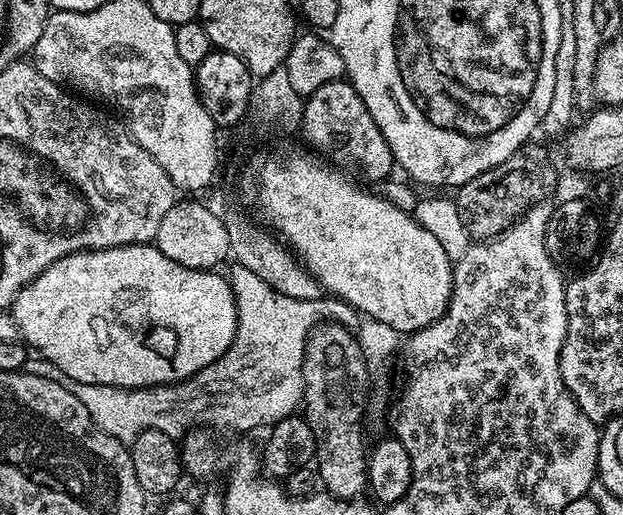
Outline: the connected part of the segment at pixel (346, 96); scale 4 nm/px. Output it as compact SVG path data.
M346 78L325 82L321 90L306 97L302 132L308 140L306 143L316 153L325 154L326 159L336 165L360 164L364 174L371 180L386 181L392 175L391 168L396 167L395 155L389 150L389 142L385 142L385 134L381 134L377 122L373 122L373 114L365 110L361 94L357 94L355 87Z

